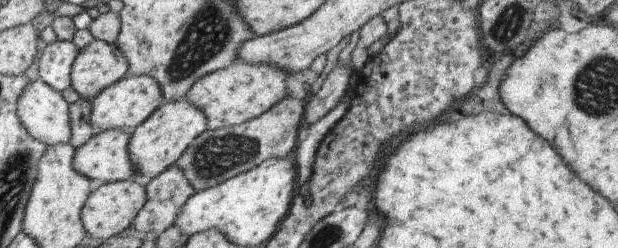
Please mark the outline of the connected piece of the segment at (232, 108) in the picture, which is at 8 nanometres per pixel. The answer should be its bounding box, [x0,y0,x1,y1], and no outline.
[186,60,288,130]

